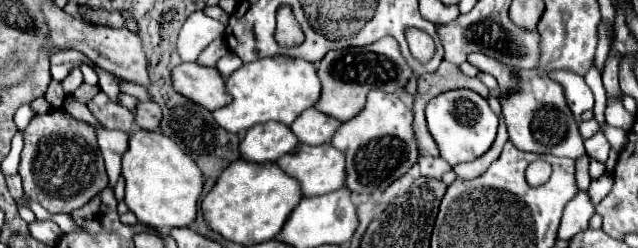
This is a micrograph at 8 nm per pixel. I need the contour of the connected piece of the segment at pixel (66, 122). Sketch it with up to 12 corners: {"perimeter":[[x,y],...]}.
{"perimeter":[[54,109],[32,117],[24,193],[70,213],[108,185],[94,129]]}

